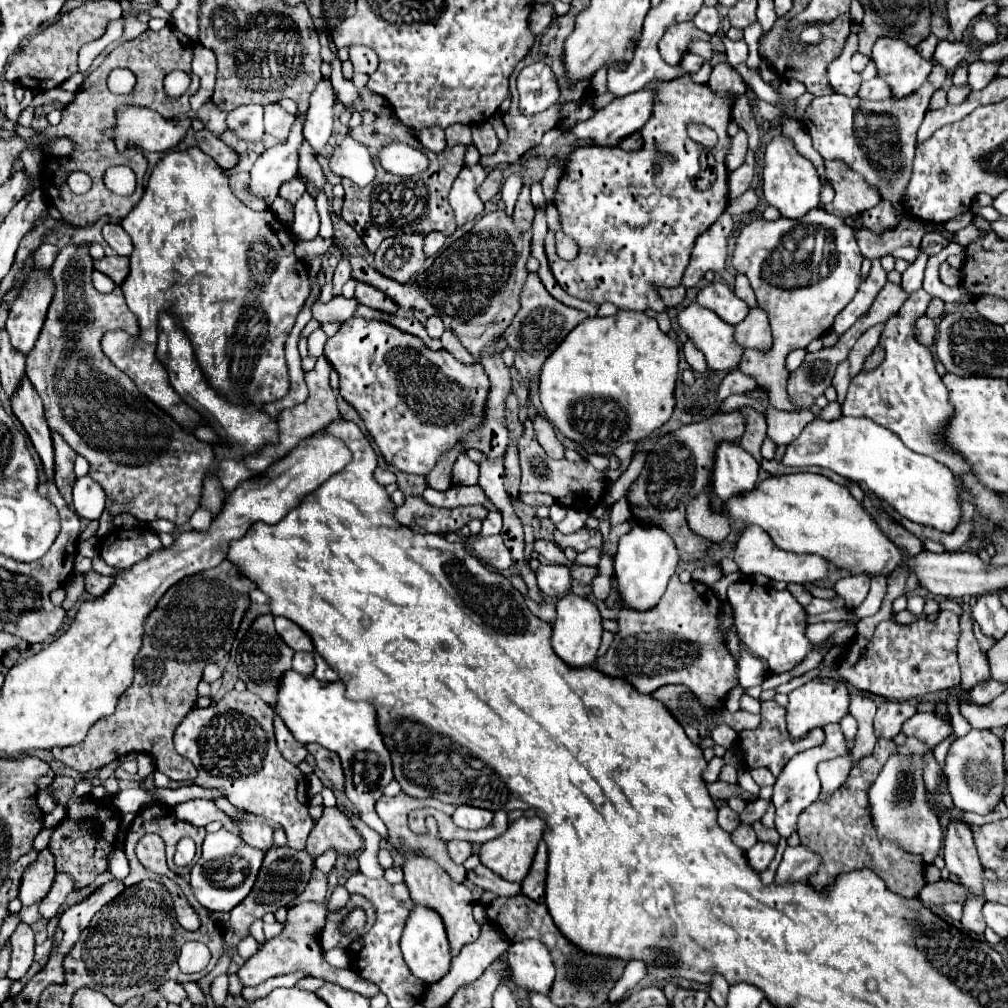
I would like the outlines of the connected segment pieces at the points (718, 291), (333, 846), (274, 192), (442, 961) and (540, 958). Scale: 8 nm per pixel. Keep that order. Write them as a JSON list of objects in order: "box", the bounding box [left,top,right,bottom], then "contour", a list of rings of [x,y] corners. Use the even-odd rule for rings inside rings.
[{"box":[698,282,750,326],"contour":[[[712,282],[698,292],[698,304],[734,326],[740,324],[750,312],[750,306],[744,300],[740,300],[728,286],[718,282]]]},{"box":[306,808,362,858],"contour":[[[324,808],[322,818],[308,836],[306,852],[314,858],[322,856],[326,850],[334,850],[338,856],[356,856],[362,846],[362,838],[350,824],[348,816],[338,808]]]},{"box":[248,114,304,208],"contour":[[[298,114],[286,144],[268,148],[264,154],[260,154],[260,158],[250,170],[248,192],[256,198],[262,198],[268,208],[278,196],[280,186],[298,174],[298,148],[302,142],[302,124],[304,116]]]},{"box":[402,906,450,984],"contour":[[[414,906],[414,910],[408,916],[408,922],[404,926],[404,934],[402,934],[402,954],[404,960],[410,968],[410,972],[420,978],[426,984],[434,984],[438,982],[448,970],[450,970],[450,948],[448,948],[448,938],[446,938],[446,930],[442,924],[442,918],[430,910],[430,908],[420,908]]]},{"box":[506,940,554,994],"contour":[[[540,940],[512,942],[506,952],[514,984],[528,992],[548,994],[554,982],[554,964],[546,944]]]}]

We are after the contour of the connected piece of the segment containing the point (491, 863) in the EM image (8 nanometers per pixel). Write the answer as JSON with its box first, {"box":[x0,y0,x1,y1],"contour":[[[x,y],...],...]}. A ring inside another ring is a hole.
{"box":[478,816,546,882],"contour":[[[522,816],[520,820],[512,822],[502,836],[498,836],[498,838],[494,838],[490,842],[484,842],[480,846],[480,850],[478,850],[480,862],[486,868],[490,868],[492,872],[496,872],[498,876],[502,876],[502,878],[506,878],[510,882],[522,882],[526,878],[530,866],[532,866],[532,860],[534,860],[534,854],[536,854],[536,846],[542,840],[544,830],[546,830],[546,822],[542,818],[538,818],[538,816],[524,818]]]}

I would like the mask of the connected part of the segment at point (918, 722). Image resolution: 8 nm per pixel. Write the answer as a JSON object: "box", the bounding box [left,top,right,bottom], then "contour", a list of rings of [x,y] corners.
{"box":[902,712,954,748],"contour":[[[916,712],[910,720],[904,722],[902,732],[906,736],[918,736],[924,744],[934,748],[934,744],[940,744],[950,736],[954,730],[948,722],[942,720],[942,716],[934,712]]]}

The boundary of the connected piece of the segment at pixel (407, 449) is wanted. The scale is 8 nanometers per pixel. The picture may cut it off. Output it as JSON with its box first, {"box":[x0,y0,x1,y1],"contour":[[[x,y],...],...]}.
{"box":[324,320,490,472],"contour":[[[346,320],[338,334],[326,340],[324,356],[340,376],[342,398],[362,416],[386,462],[402,472],[430,472],[438,456],[454,448],[454,444],[470,434],[482,420],[490,386],[484,368],[480,364],[464,366],[446,350],[428,350],[418,336],[406,334],[384,320]]]}

